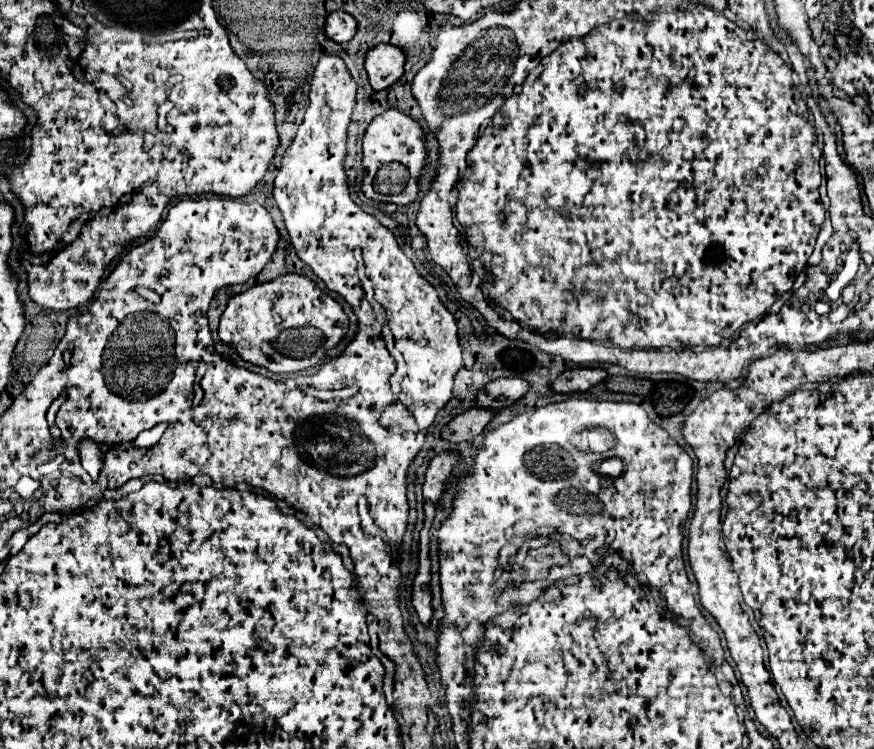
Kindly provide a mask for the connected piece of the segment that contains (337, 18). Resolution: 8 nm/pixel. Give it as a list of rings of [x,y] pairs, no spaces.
[[[336,10],[326,18],[324,34],[334,42],[344,44],[344,42],[352,40],[354,34],[356,34],[356,20],[350,14],[346,14],[342,10]]]

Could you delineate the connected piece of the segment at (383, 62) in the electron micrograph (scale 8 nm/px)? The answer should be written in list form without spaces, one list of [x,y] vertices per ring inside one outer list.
[[[378,44],[366,52],[364,68],[372,90],[386,90],[404,74],[404,52],[392,44]]]

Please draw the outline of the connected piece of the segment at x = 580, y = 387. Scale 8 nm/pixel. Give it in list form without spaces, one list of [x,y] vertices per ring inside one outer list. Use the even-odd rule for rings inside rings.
[[[572,368],[562,372],[552,384],[550,388],[554,392],[586,392],[592,386],[596,386],[598,382],[602,382],[606,378],[606,372],[602,368]]]

